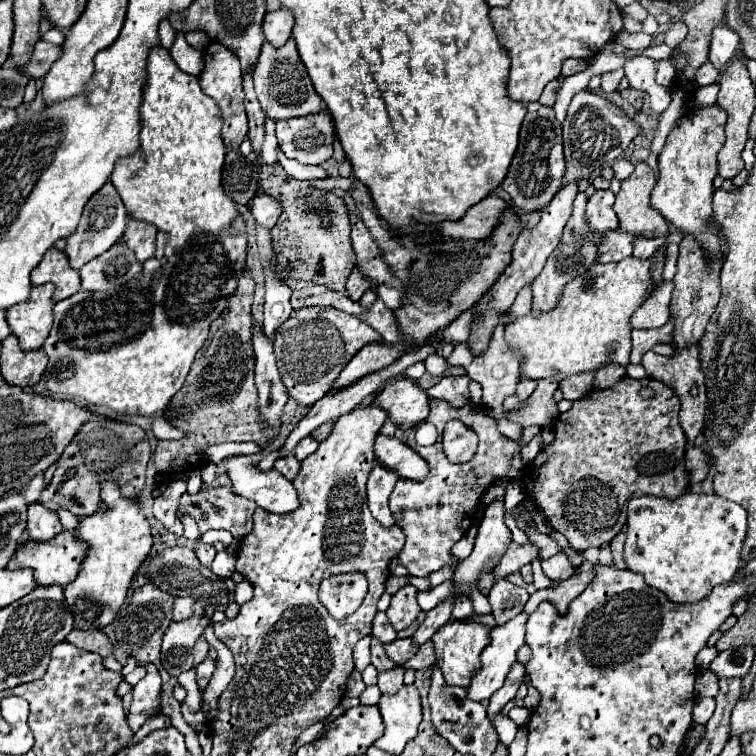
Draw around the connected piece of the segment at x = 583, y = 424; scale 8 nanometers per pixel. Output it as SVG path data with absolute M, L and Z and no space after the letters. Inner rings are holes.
M622 378L618 384L606 390L594 390L588 396L574 400L572 408L556 418L554 442L546 444L534 458L544 462L534 472L522 476L528 500L534 500L548 524L562 532L574 550L584 552L586 548L600 548L608 544L626 524L626 506L632 498L646 494L674 498L686 490L688 476L680 458L680 446L684 454L688 440L680 428L678 412L678 396L666 384L652 378ZM642 386L652 388L654 396L642 398L638 394Z

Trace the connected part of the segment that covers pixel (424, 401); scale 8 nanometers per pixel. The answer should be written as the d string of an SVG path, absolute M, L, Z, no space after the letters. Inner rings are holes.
M400 378L384 386L374 400L388 412L388 418L400 428L412 428L420 424L430 412L430 398L416 380Z

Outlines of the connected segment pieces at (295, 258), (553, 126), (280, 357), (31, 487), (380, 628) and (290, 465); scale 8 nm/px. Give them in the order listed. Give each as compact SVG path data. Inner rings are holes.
M262 164L260 172L262 192L276 198L282 212L272 228L272 244L276 250L278 272L284 280L310 280L322 284L342 296L346 296L346 280L356 264L354 248L350 240L350 220L348 210L342 198L334 192L314 190L306 182L300 182L284 172L280 164L266 166ZM290 266L290 272L284 274L284 268Z
M530 102L526 108L528 114L520 128L520 144L500 188L510 196L510 202L516 208L530 214L546 208L556 196L566 174L566 160L562 154L562 124L554 118L554 110L540 102Z
M332 306L292 310L290 318L274 332L274 352L288 396L294 398L300 406L312 406L330 390L340 370L362 346L380 340L382 336L378 336L378 332L374 332L374 328L370 328L366 322Z
M38 474L38 476L22 490L22 496L26 498L26 502L38 502L38 494L42 492L42 488L44 488L44 478L42 478L42 474Z
M378 612L374 616L374 628L372 628L372 636L378 638L382 644L390 644L392 640L396 640L396 630L392 628L392 624L388 622L384 612Z
M288 454L288 456L284 456L284 458L280 458L280 460L276 460L276 464L274 464L274 468L280 472L280 474L284 474L288 480L292 480L296 474L298 474L298 468L300 468L300 462L294 458L294 454Z

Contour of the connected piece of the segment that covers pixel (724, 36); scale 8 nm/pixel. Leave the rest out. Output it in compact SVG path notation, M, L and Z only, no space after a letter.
M722 26L722 28L716 28L714 30L714 36L712 36L712 44L710 44L710 62L718 68L718 70L724 70L730 60L736 56L740 48L740 38L738 34L730 28L730 26Z

